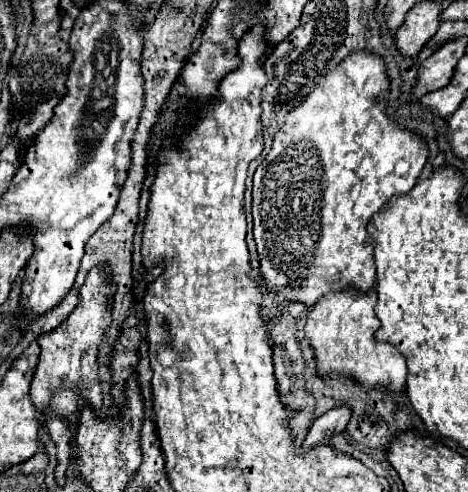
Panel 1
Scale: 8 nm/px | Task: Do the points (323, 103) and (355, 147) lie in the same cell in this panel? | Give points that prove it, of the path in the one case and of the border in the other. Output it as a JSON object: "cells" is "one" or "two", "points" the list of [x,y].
{"cells":"one","points":[[342,147]]}

